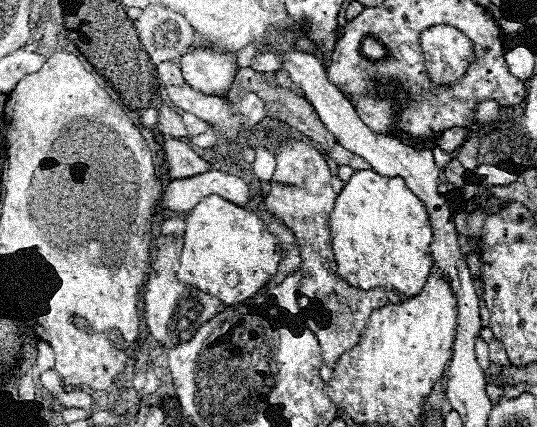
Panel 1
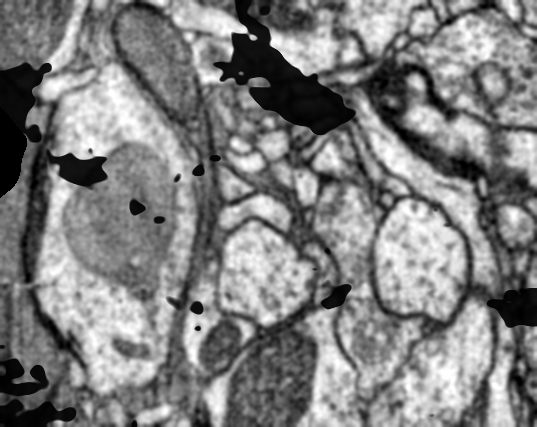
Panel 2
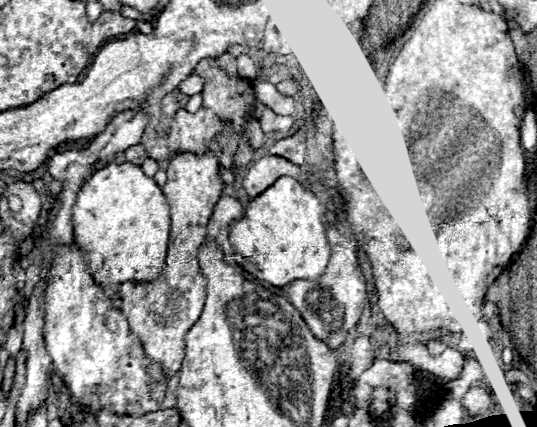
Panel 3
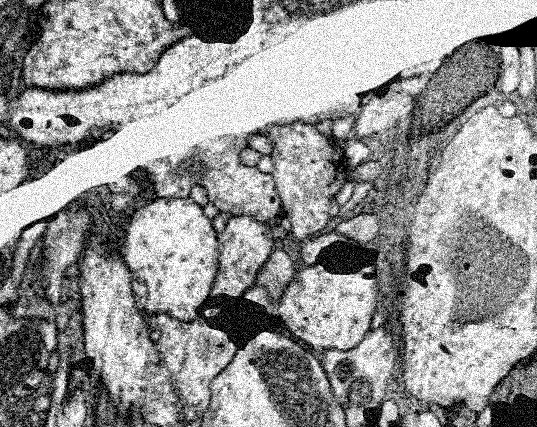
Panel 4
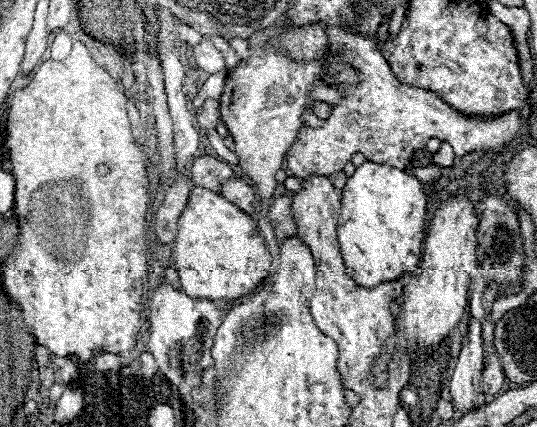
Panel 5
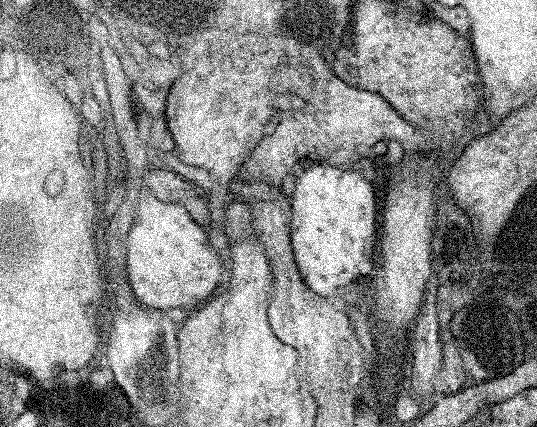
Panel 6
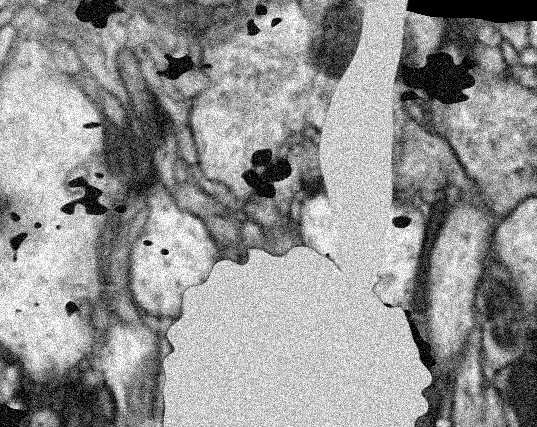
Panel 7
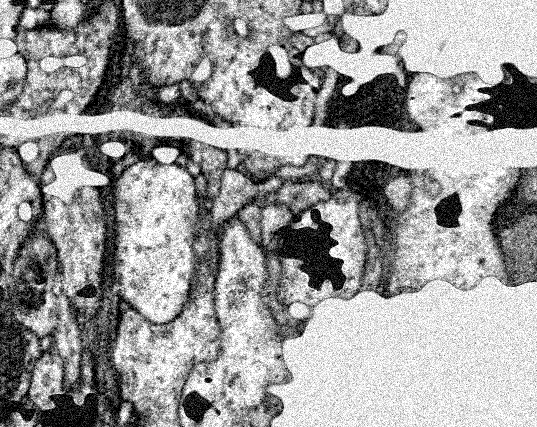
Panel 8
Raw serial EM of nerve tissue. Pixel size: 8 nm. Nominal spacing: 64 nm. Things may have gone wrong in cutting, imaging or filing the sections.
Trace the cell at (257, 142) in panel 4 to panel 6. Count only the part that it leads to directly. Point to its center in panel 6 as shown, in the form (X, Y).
(288, 102)

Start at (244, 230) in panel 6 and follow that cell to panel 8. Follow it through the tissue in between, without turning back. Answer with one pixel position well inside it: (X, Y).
(250, 215)

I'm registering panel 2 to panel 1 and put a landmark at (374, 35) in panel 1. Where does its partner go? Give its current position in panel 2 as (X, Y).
(421, 66)

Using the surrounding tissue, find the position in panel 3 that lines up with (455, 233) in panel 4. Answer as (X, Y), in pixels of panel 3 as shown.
(426, 125)

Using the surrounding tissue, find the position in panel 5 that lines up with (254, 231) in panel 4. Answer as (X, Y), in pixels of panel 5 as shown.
(304, 185)

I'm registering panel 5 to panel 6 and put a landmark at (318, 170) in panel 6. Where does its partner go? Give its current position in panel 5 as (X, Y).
(369, 165)

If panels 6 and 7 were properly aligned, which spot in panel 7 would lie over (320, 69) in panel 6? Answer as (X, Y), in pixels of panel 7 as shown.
(399, 109)

